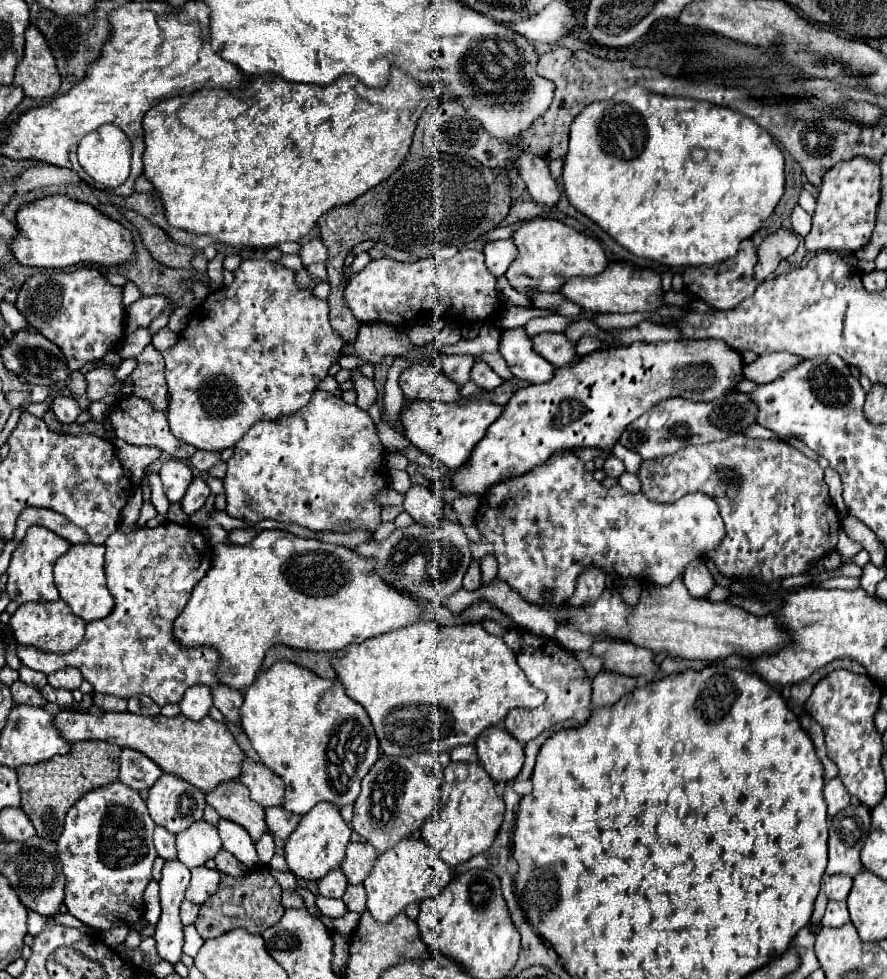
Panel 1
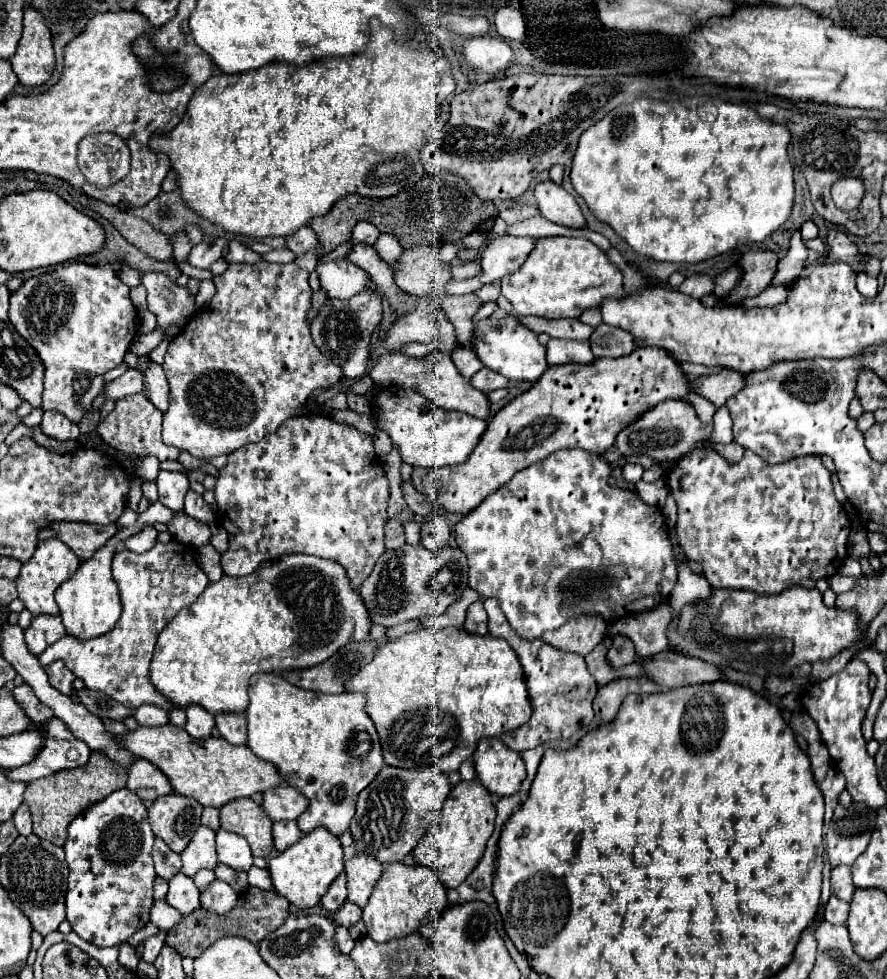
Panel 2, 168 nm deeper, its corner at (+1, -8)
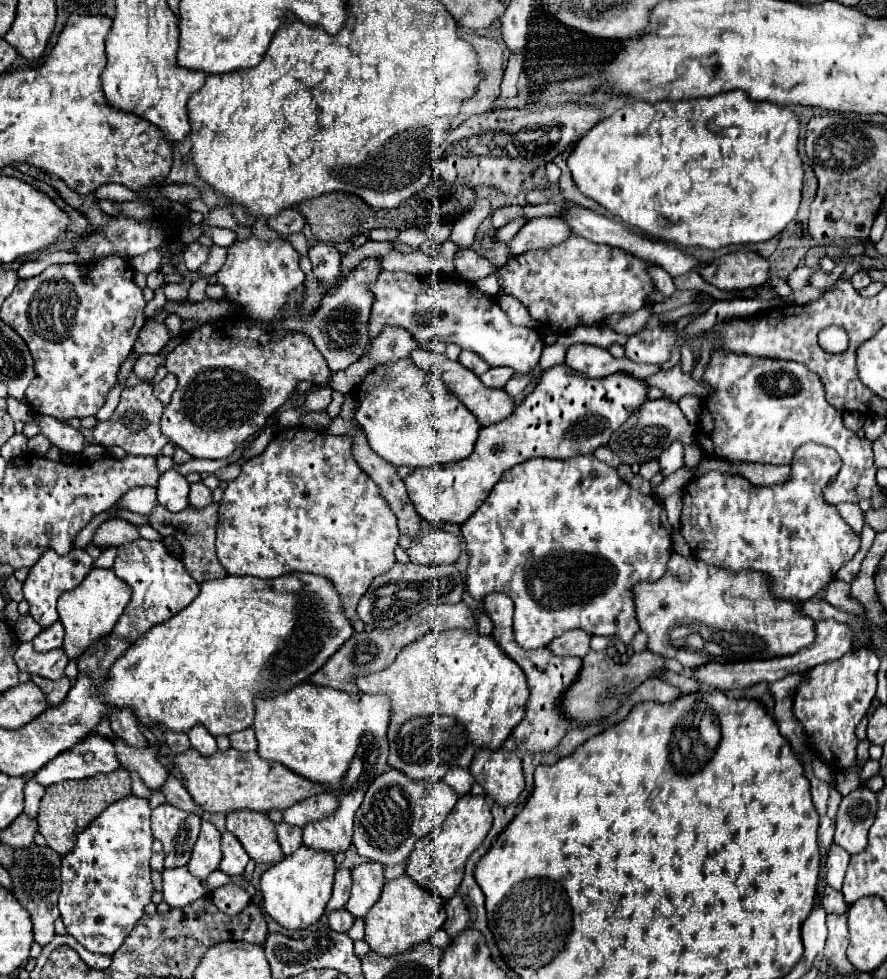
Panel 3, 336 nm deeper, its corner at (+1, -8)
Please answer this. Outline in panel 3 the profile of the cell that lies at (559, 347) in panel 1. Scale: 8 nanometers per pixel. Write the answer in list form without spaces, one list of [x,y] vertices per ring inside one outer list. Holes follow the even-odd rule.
[[[576,343],[568,347],[564,363],[588,377],[606,377],[616,371],[626,371],[626,373],[632,373],[634,377],[646,379],[648,375],[654,375],[656,371],[660,371],[660,365],[640,365],[640,363],[632,363],[626,357],[616,359],[606,349],[588,345],[588,343]]]

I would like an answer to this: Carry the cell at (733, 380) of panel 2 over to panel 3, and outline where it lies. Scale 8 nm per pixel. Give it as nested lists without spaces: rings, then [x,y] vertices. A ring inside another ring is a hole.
[[[678,365],[648,377],[646,383],[650,387],[660,387],[672,401],[678,401],[682,395],[696,395],[700,401],[704,401],[704,395],[708,395],[708,383],[696,381],[692,373],[684,373]]]

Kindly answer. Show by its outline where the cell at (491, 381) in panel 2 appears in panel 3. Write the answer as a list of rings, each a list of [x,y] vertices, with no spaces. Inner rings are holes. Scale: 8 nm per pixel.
[[[492,367],[488,369],[484,375],[480,375],[480,381],[486,385],[486,387],[504,387],[506,381],[514,375],[512,369],[508,367]]]

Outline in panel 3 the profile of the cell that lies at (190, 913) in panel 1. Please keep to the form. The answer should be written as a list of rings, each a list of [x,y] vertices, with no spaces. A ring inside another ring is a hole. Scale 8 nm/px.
[[[186,867],[164,869],[164,901],[170,907],[186,907],[200,899],[206,891],[202,889],[200,879],[192,877]]]

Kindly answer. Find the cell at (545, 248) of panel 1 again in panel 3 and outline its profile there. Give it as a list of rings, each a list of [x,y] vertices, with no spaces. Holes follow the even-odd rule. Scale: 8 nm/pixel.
[[[570,235],[564,243],[548,249],[516,255],[506,265],[502,265],[498,273],[504,293],[516,297],[528,309],[534,321],[544,323],[554,333],[566,333],[580,325],[600,325],[602,319],[610,313],[632,315],[646,305],[648,295],[654,291],[654,283],[646,275],[646,263],[642,259],[636,259],[634,255],[628,255],[626,251],[620,251],[616,247],[592,243],[578,235]]]

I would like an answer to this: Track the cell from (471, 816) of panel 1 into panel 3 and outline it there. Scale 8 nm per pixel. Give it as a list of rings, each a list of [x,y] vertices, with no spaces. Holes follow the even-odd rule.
[[[472,793],[462,795],[454,805],[454,809],[450,811],[450,815],[446,817],[446,821],[442,823],[440,831],[436,835],[426,835],[424,839],[416,841],[416,847],[406,863],[406,875],[412,877],[418,885],[430,889],[436,897],[448,901],[456,893],[464,877],[464,865],[468,861],[468,855],[472,855],[476,847],[480,847],[490,827],[492,827],[490,801],[484,795]]]

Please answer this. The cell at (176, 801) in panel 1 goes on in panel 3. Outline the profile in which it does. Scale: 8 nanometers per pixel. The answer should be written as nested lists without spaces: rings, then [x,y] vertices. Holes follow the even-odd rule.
[[[170,803],[152,809],[152,835],[164,845],[164,867],[182,867],[188,863],[196,837],[200,833],[200,815],[180,811]]]

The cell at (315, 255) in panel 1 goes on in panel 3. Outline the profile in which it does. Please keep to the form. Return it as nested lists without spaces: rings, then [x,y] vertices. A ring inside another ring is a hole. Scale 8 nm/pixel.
[[[296,209],[282,211],[278,217],[274,217],[272,221],[268,221],[268,227],[272,227],[278,235],[294,235],[294,233],[302,233],[304,217],[302,217],[300,211],[296,211]]]

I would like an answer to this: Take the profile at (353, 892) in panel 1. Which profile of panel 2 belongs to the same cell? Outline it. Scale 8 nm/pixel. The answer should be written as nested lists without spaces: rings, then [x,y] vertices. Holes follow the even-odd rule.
[[[346,901],[336,913],[334,913],[334,921],[342,927],[352,927],[354,923],[358,923],[362,919],[362,909],[356,907],[354,903]]]

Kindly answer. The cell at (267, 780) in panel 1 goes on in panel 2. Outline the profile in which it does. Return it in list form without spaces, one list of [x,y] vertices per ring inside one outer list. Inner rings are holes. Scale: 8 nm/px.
[[[282,785],[278,789],[264,793],[264,805],[262,807],[272,821],[298,819],[306,811],[308,799],[298,789]]]

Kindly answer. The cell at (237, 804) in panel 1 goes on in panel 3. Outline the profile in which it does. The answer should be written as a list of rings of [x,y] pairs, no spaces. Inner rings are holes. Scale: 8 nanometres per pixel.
[[[230,811],[226,813],[226,829],[238,837],[250,859],[256,863],[276,863],[282,859],[274,823],[266,813]]]

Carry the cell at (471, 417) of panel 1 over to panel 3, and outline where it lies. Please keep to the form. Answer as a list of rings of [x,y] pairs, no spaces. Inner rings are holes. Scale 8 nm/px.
[[[400,359],[390,365],[380,365],[374,371],[366,375],[362,385],[358,387],[358,411],[356,411],[356,421],[362,425],[370,447],[388,463],[400,467],[434,467],[434,465],[448,465],[448,463],[458,463],[466,459],[474,443],[478,439],[480,423],[476,417],[452,395],[444,389],[444,383],[426,371],[418,369],[412,365],[412,361]]]

